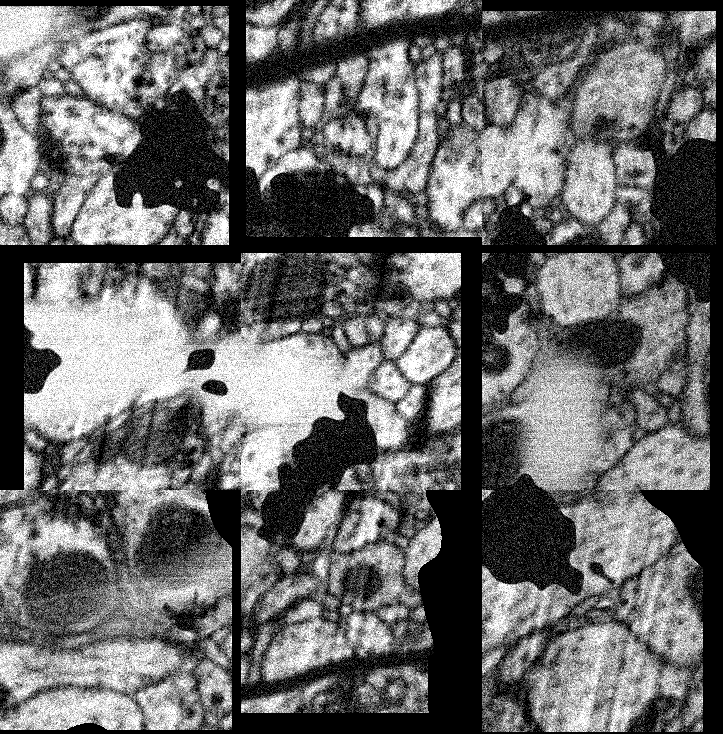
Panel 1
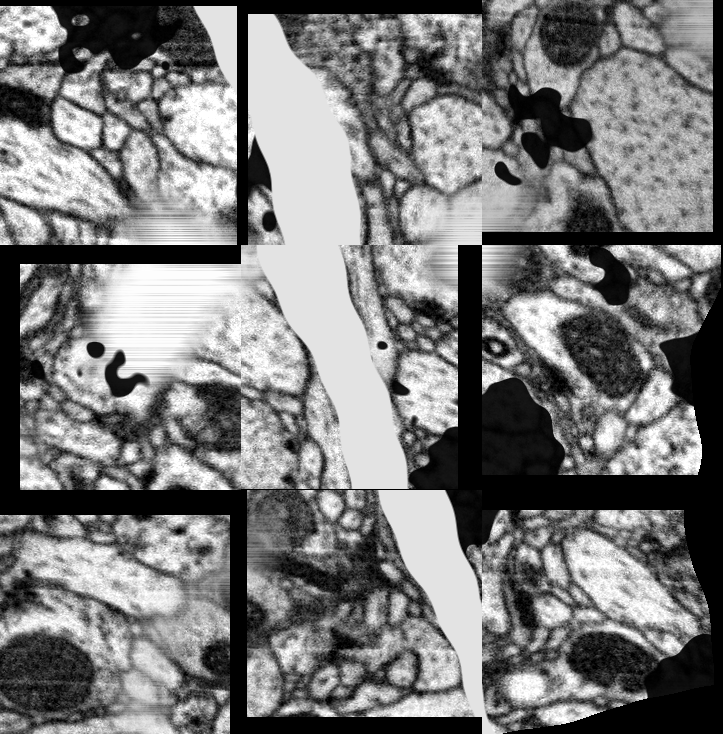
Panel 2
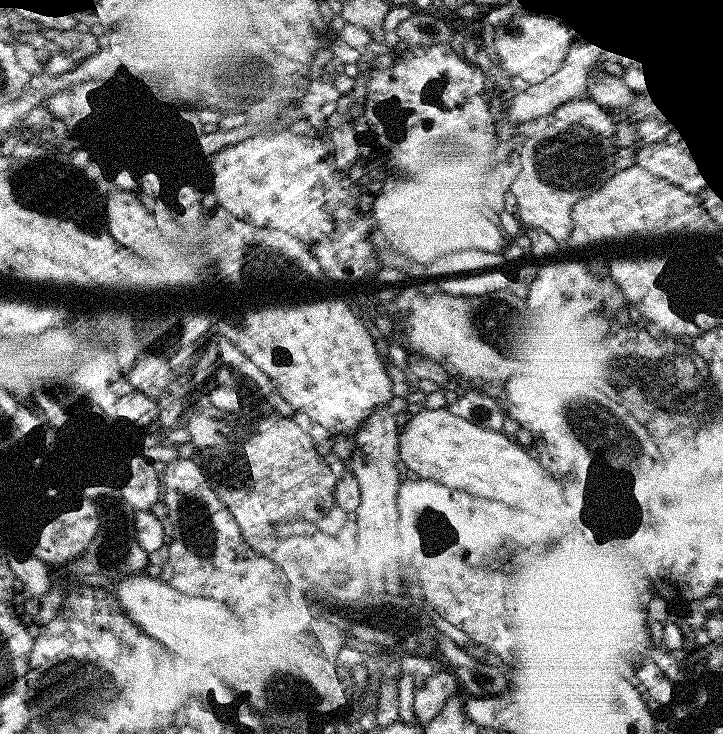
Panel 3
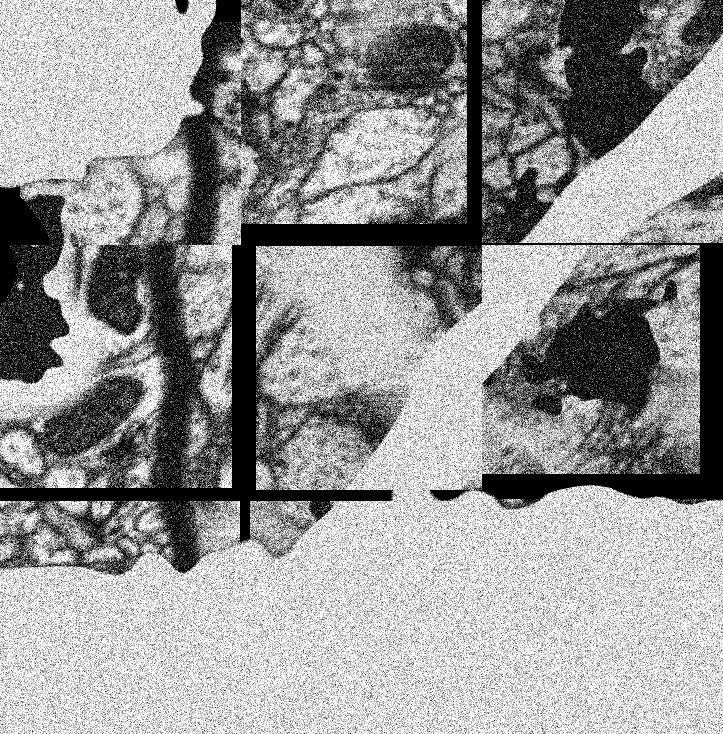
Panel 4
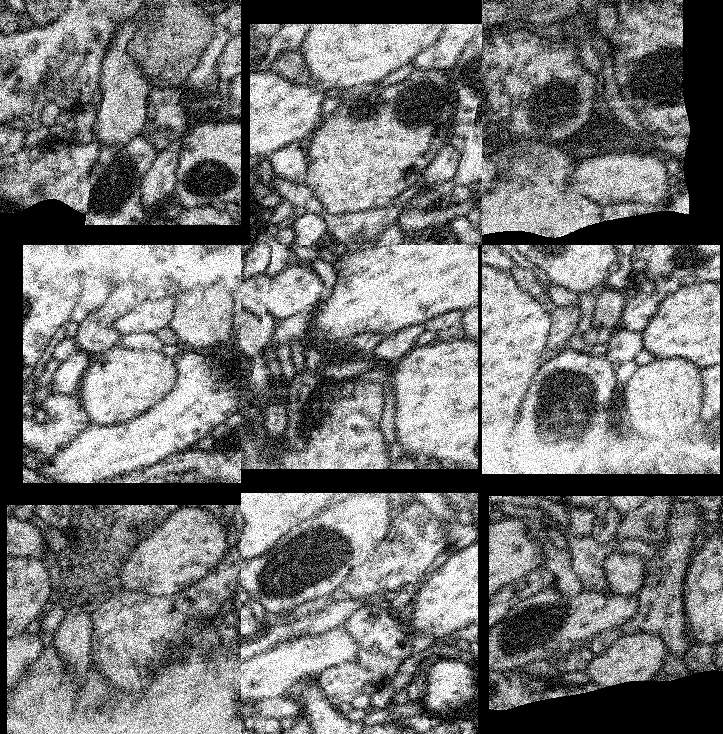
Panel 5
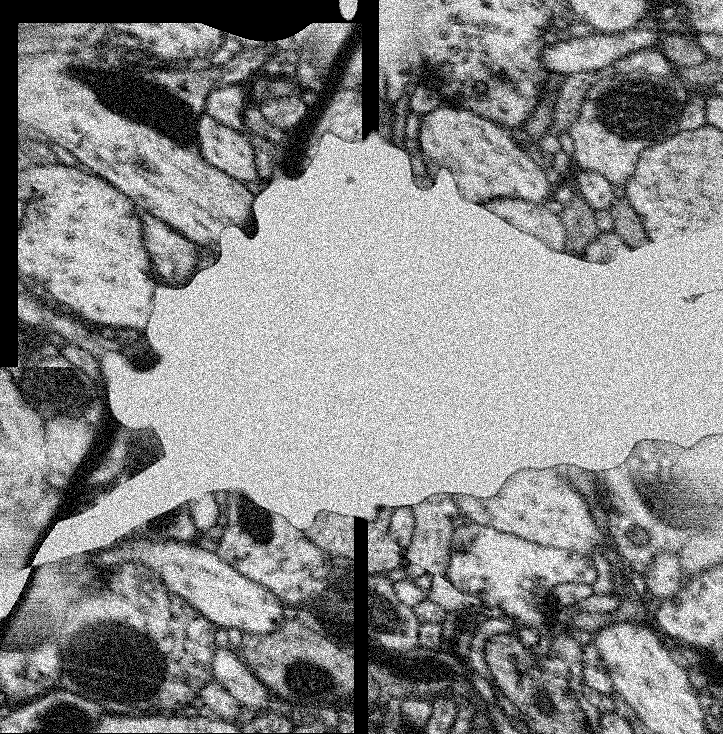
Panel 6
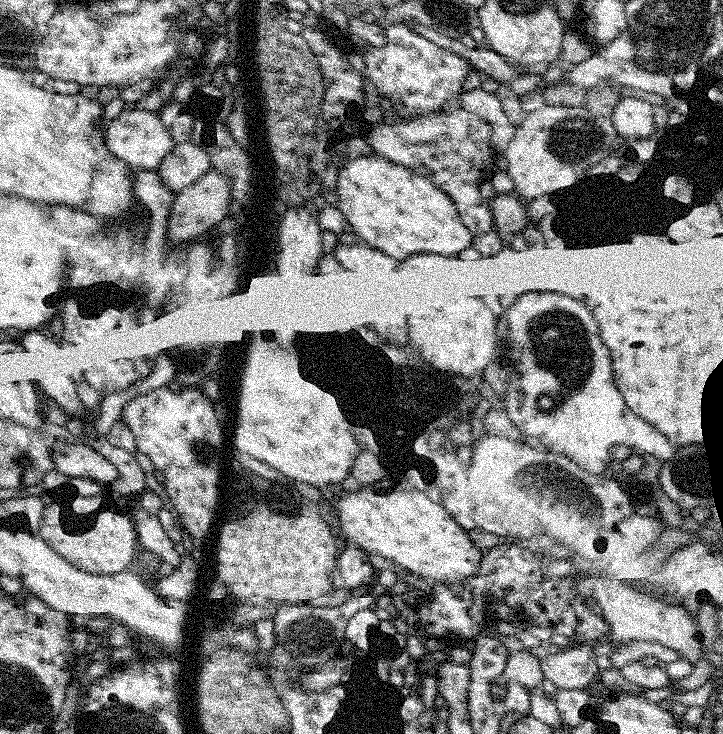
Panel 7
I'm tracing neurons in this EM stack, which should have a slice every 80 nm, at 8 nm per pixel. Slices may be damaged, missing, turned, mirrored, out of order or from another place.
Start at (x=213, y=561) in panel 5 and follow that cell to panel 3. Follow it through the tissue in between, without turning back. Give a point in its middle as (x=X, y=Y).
(x=291, y=181)

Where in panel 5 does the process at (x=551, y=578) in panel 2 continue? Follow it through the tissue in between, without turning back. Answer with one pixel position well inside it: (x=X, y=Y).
(x=330, y=729)

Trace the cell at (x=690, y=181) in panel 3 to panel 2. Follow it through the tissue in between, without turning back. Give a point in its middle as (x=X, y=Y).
(x=633, y=28)

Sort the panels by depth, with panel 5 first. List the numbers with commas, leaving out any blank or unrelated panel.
5, 7, 1, 4, 2, 6, 3

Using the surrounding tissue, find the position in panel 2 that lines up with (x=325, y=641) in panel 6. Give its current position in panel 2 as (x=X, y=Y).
(x=262, y=576)

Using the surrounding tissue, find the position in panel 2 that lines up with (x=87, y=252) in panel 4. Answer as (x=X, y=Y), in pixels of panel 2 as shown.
(x=603, y=184)

